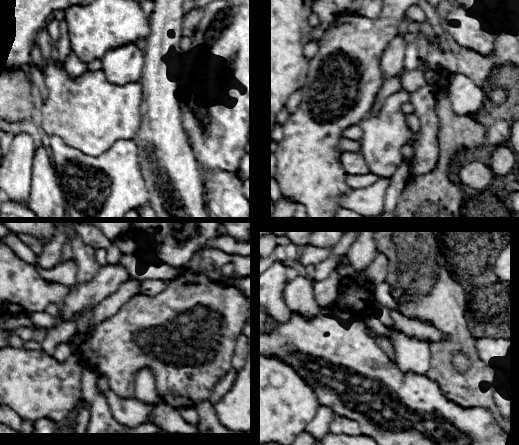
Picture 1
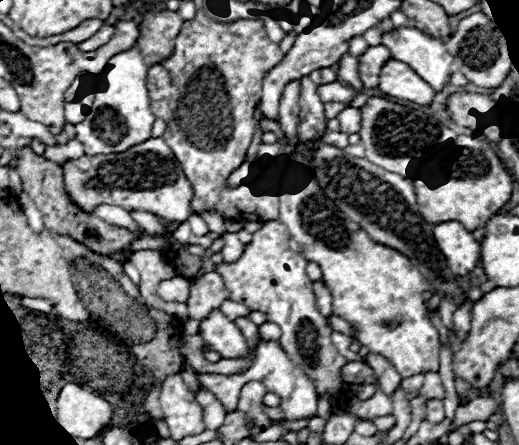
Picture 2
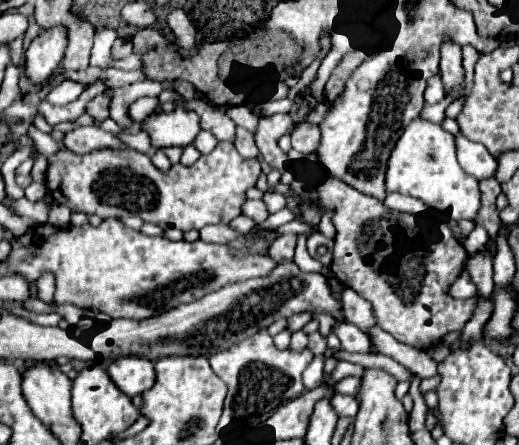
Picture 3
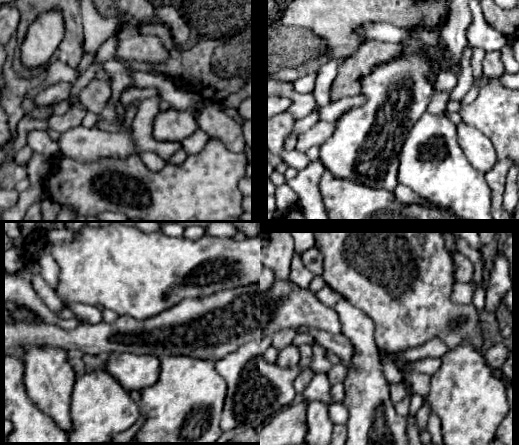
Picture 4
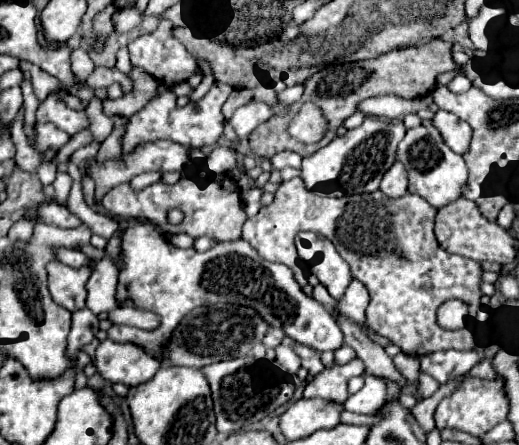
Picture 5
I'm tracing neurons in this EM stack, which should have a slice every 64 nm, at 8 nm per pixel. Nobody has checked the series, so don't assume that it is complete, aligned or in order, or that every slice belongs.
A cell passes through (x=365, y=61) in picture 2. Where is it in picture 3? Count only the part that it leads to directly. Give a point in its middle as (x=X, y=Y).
(x=322, y=424)

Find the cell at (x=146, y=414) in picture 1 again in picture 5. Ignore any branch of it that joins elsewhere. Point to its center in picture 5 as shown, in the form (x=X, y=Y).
(x=479, y=405)

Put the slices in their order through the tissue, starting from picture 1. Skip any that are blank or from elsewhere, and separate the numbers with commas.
1, 3, 4, 2, 5

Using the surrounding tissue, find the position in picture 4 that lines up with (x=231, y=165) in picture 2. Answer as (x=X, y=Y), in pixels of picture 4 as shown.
(x=316, y=242)

